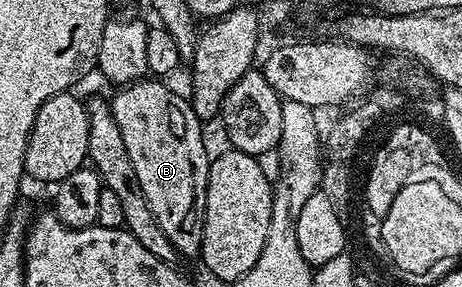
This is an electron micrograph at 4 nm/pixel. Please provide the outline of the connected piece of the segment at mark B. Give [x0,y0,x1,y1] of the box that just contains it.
[110,79,211,256]

